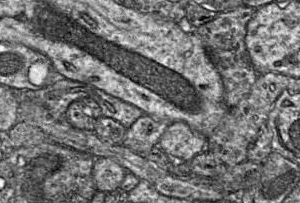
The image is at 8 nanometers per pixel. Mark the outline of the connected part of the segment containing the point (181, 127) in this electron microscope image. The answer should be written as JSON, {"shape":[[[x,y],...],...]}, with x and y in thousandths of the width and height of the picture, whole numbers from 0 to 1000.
{"shape":[[[583,596],[550,635],[523,719],[570,783],[630,798],[647,768],[690,744],[690,680],[640,640],[617,601]]]}

